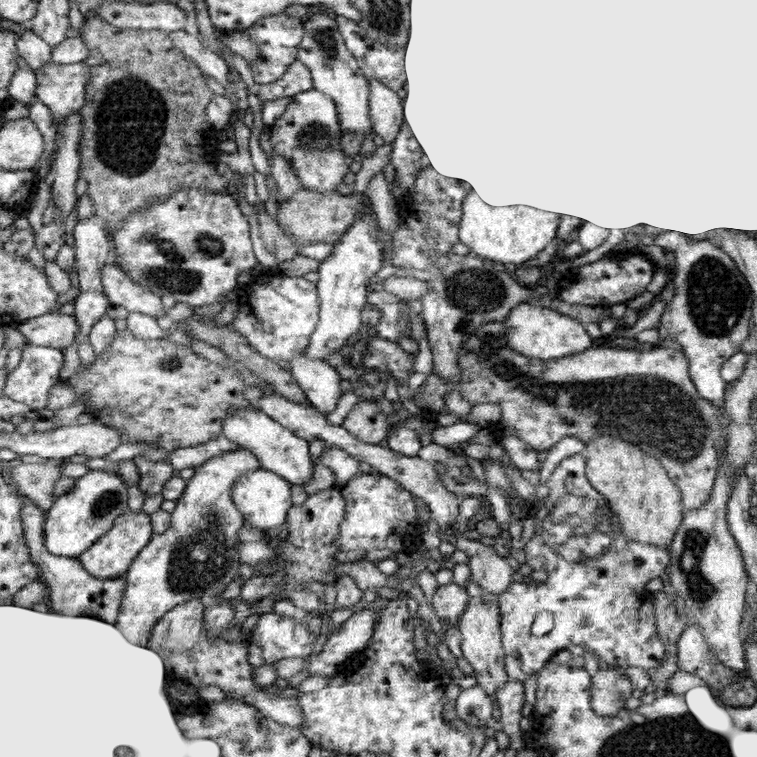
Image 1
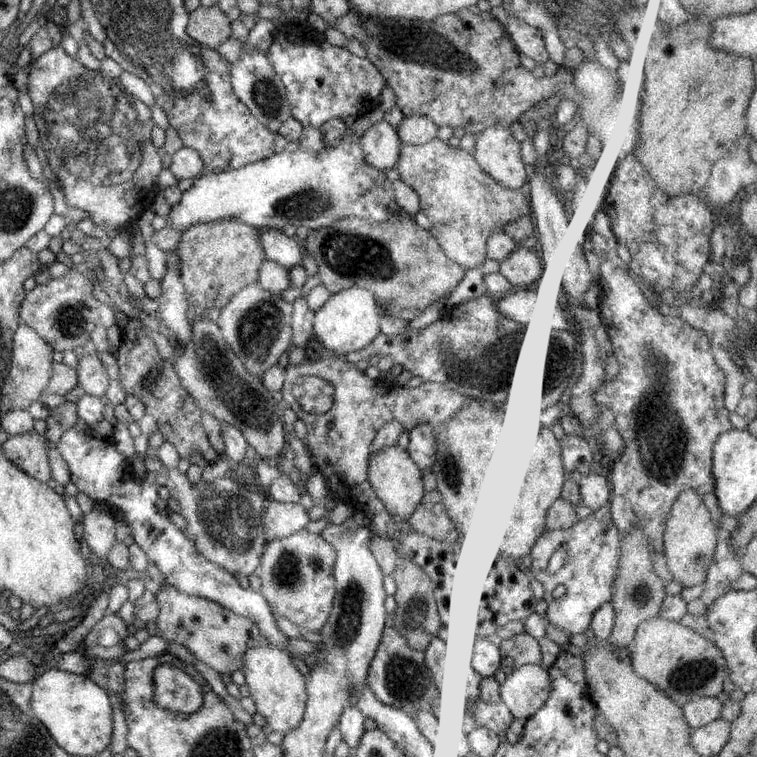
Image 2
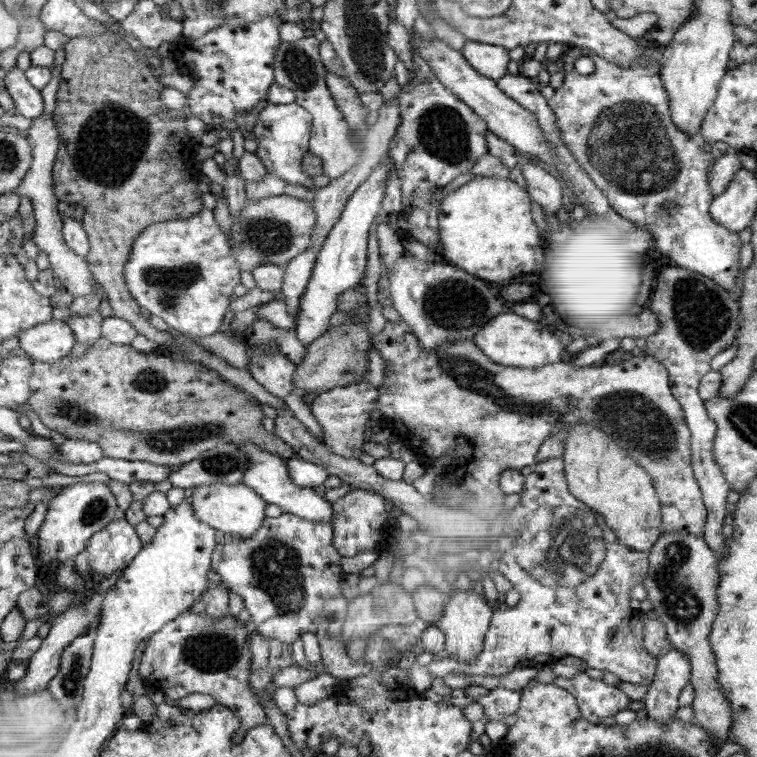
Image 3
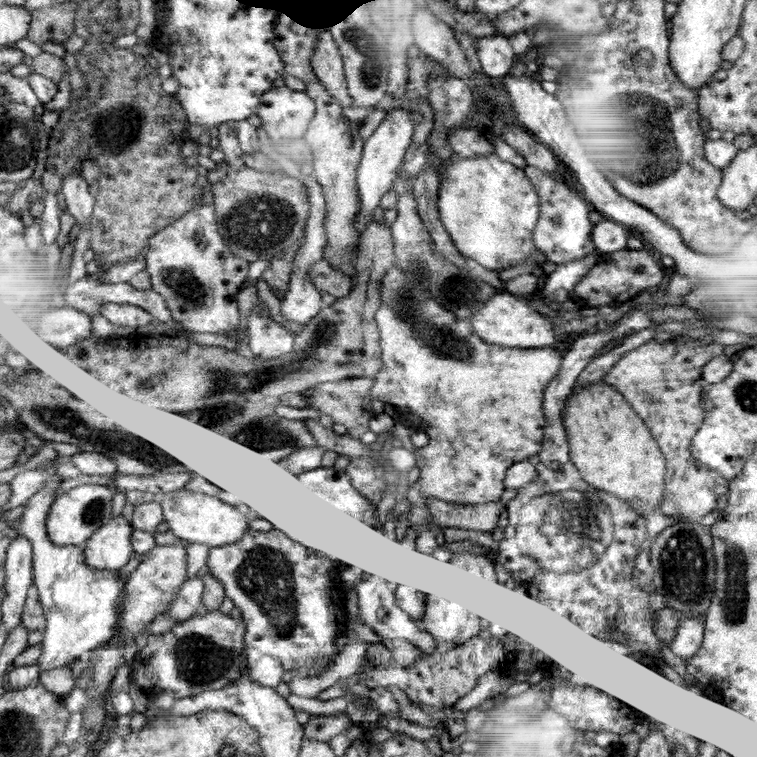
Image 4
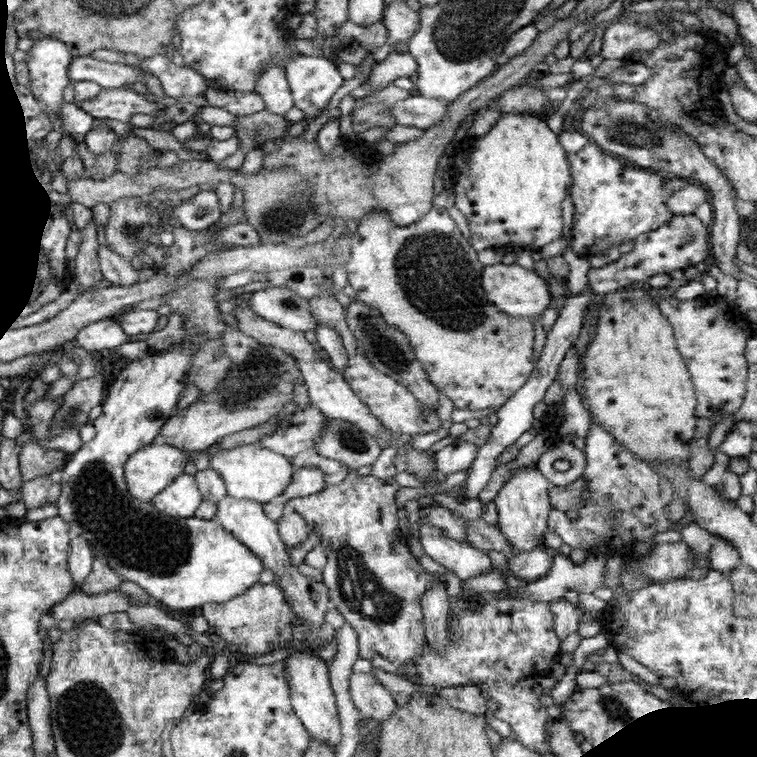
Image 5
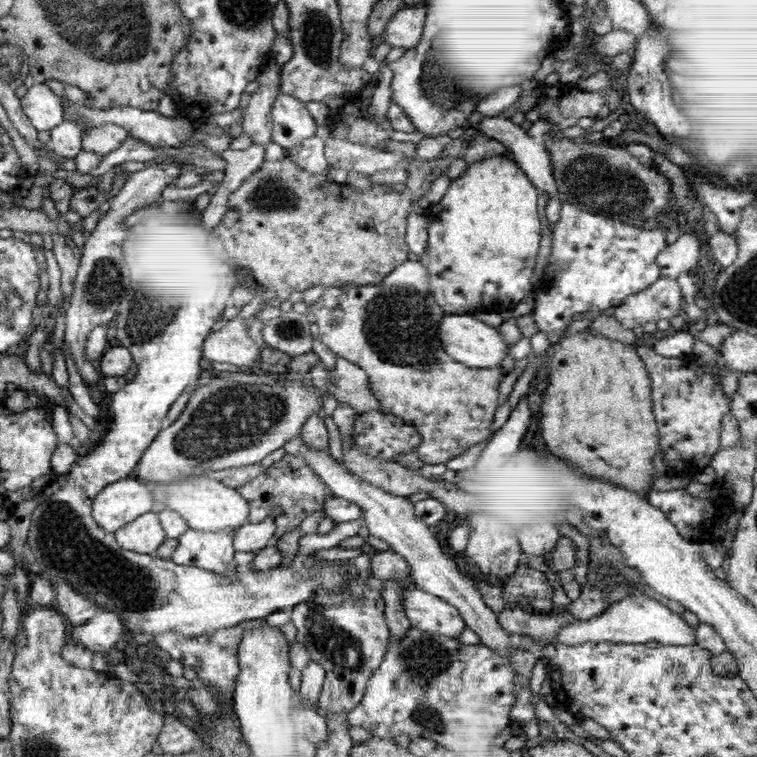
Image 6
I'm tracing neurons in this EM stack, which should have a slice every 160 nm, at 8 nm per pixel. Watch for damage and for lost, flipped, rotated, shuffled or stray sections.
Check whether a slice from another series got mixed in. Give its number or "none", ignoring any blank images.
2

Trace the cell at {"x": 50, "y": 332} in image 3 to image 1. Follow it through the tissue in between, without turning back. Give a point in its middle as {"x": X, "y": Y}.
{"x": 56, "y": 331}

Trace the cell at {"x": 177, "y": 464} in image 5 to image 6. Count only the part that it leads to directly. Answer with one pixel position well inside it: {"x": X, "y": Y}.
{"x": 122, "y": 503}

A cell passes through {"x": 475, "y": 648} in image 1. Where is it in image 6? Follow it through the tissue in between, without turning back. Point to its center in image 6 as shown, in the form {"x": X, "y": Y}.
{"x": 494, "y": 546}

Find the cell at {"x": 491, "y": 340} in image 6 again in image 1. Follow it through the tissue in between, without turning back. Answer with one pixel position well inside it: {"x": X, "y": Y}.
{"x": 542, "y": 334}

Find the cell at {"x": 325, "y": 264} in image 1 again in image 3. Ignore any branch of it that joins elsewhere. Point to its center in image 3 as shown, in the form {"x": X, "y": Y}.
{"x": 340, "y": 266}

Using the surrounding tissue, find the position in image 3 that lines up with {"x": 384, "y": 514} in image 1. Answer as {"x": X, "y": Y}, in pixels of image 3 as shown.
{"x": 368, "y": 530}

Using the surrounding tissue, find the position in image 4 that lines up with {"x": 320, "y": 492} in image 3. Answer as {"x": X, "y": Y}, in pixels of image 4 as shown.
{"x": 332, "y": 472}

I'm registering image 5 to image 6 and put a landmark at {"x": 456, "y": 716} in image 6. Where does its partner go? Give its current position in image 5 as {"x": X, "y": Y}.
{"x": 496, "y": 661}

